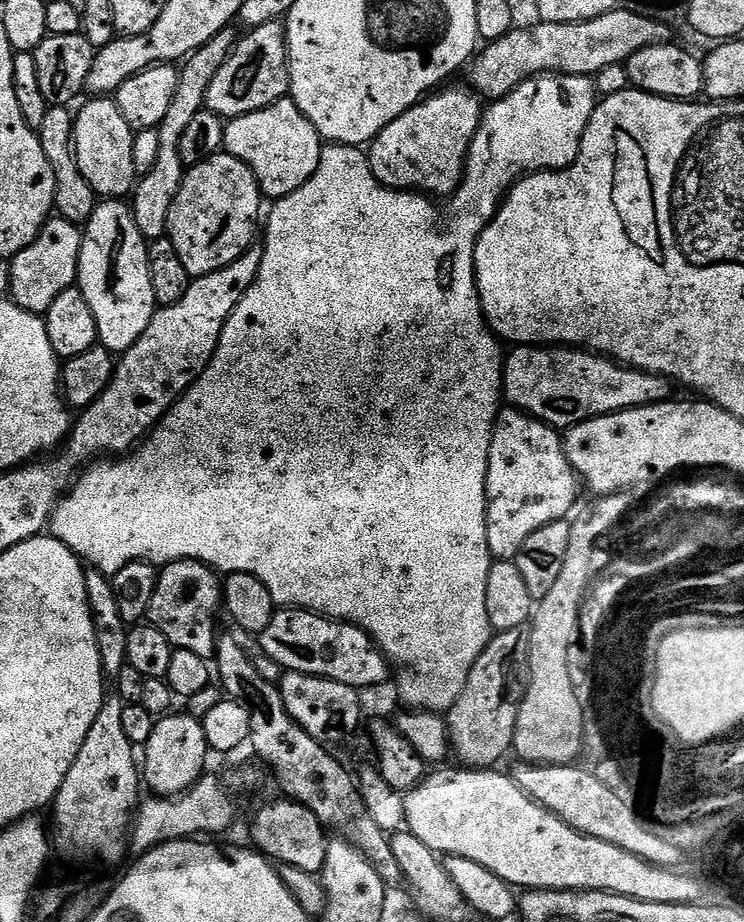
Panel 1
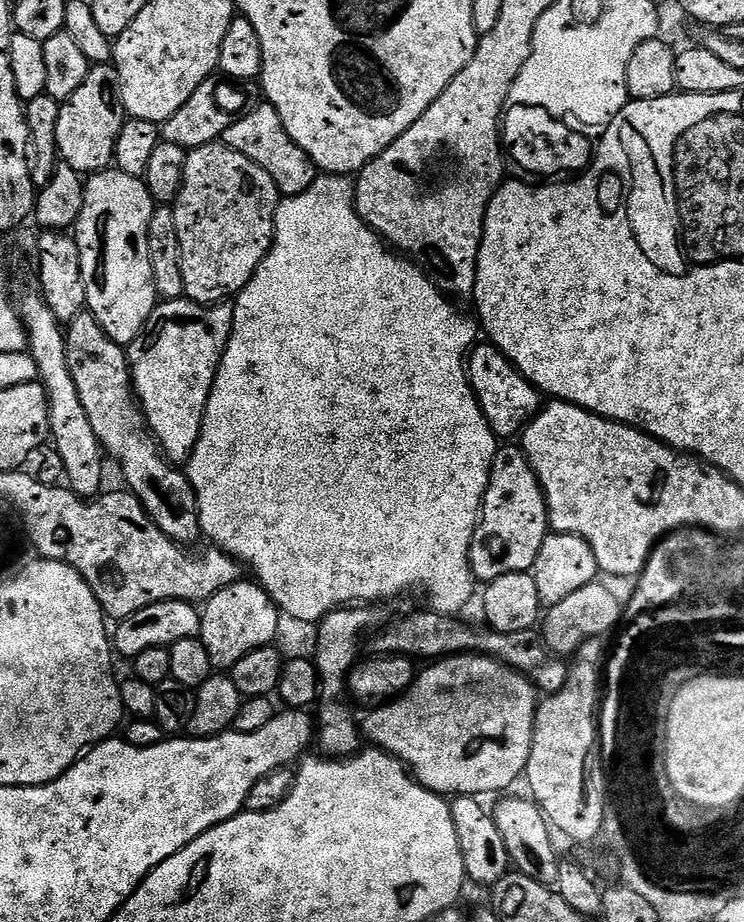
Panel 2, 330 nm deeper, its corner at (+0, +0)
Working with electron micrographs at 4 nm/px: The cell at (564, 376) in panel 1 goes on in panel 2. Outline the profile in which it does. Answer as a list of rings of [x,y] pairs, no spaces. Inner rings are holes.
[[[480,342],[467,357],[468,383],[480,403],[486,422],[497,438],[512,436],[521,431],[528,421],[536,417],[542,407],[542,393],[513,366],[491,343]]]

